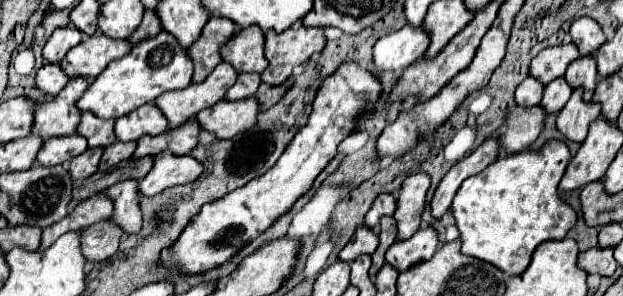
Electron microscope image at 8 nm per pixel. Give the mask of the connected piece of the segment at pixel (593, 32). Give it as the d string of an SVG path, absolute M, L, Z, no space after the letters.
M582 16L582 18L572 22L570 36L572 36L572 40L578 46L582 56L592 54L594 50L598 50L606 42L606 36L604 36L600 24L588 16Z

